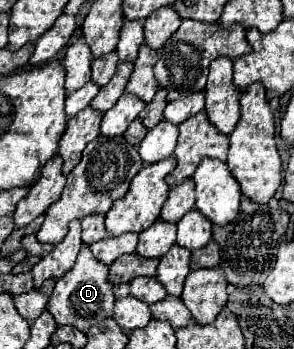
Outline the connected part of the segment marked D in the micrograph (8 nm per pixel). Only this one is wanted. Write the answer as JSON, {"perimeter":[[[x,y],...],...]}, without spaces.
{"perimeter":[[[83,244],[75,266],[55,282],[55,288],[47,302],[47,310],[53,314],[59,326],[71,324],[77,330],[87,332],[93,324],[113,316],[113,304],[115,292],[113,284],[109,282],[109,268],[105,268],[105,264],[97,264],[97,260],[93,260],[93,252],[89,252],[89,244]]]}

